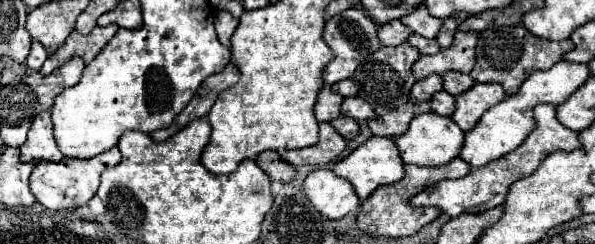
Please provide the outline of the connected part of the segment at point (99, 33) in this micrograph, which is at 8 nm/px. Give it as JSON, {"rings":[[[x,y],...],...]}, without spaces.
{"rings":[[[118,25],[94,27],[88,35],[82,35],[82,33],[78,33],[78,31],[72,31],[72,33],[68,35],[68,39],[56,49],[56,53],[52,53],[52,55],[44,61],[40,73],[42,73],[42,75],[50,75],[56,67],[64,65],[64,63],[66,63],[70,57],[74,57],[74,55],[80,55],[86,63],[92,61],[92,59],[98,55],[98,51],[114,37],[116,31],[118,31]]]}

